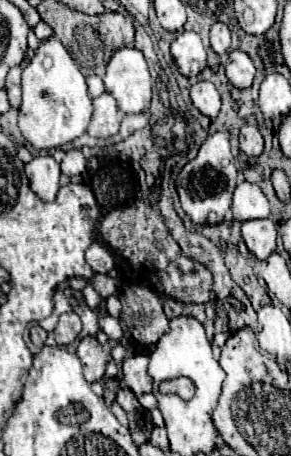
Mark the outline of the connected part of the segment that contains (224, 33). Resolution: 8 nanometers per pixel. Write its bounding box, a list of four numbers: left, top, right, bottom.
[210,22,230,54]

